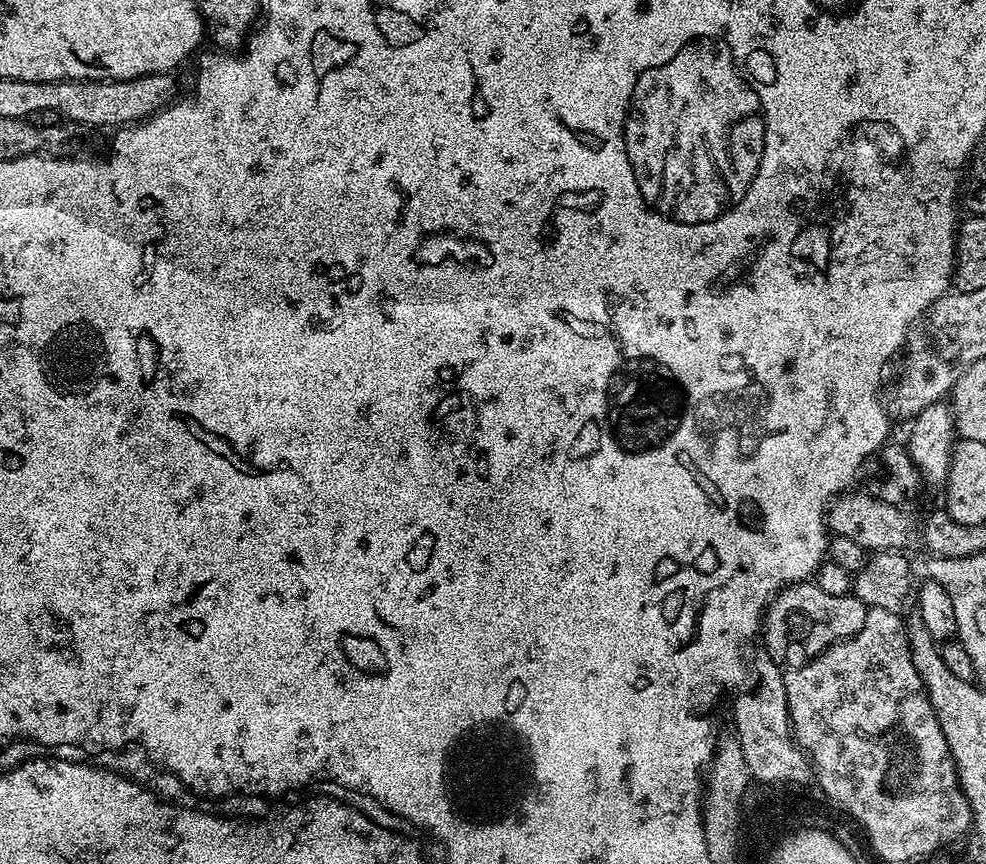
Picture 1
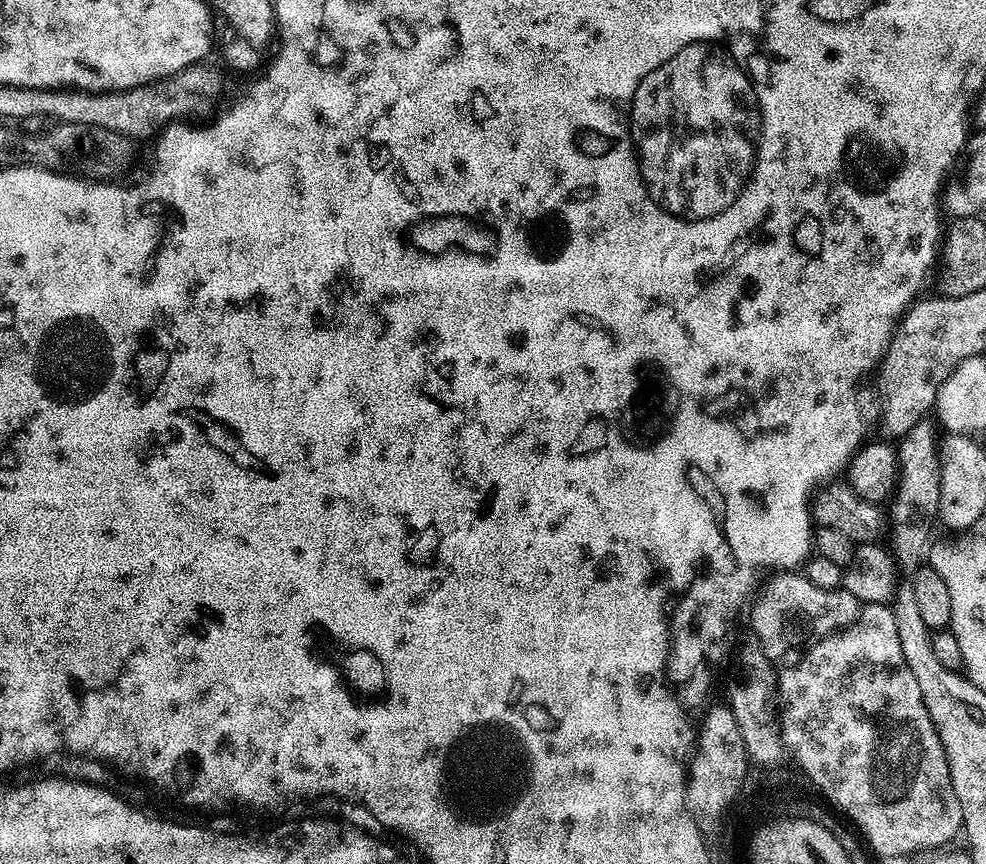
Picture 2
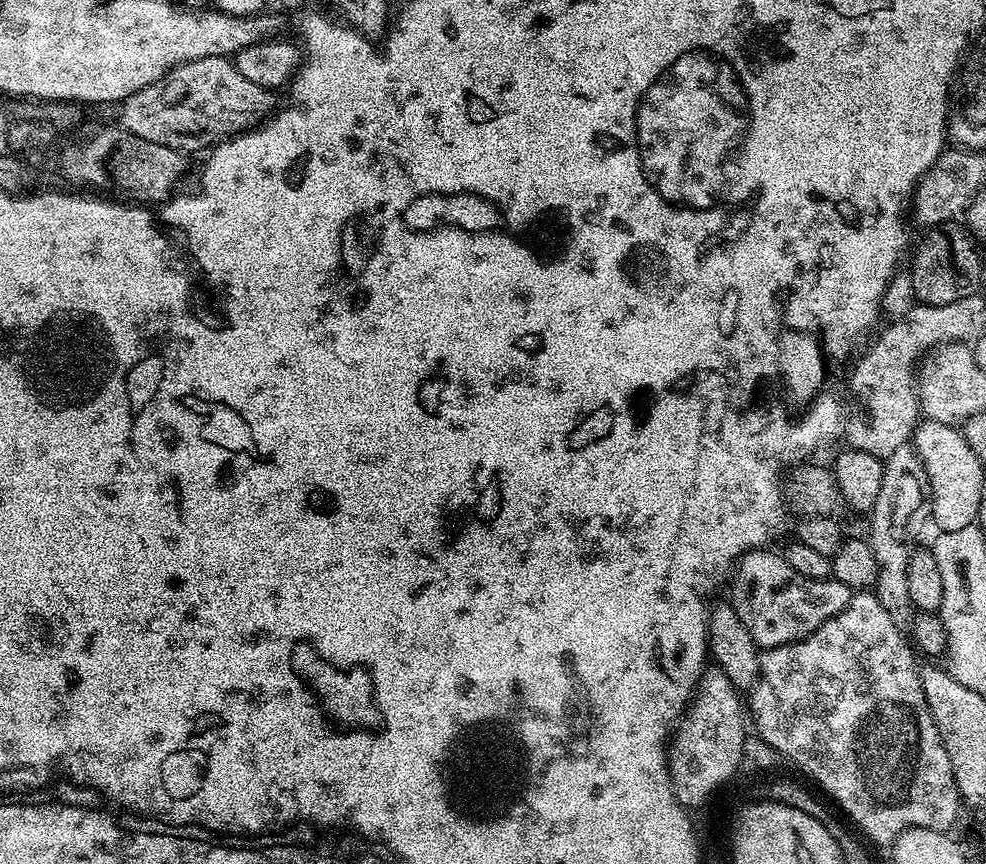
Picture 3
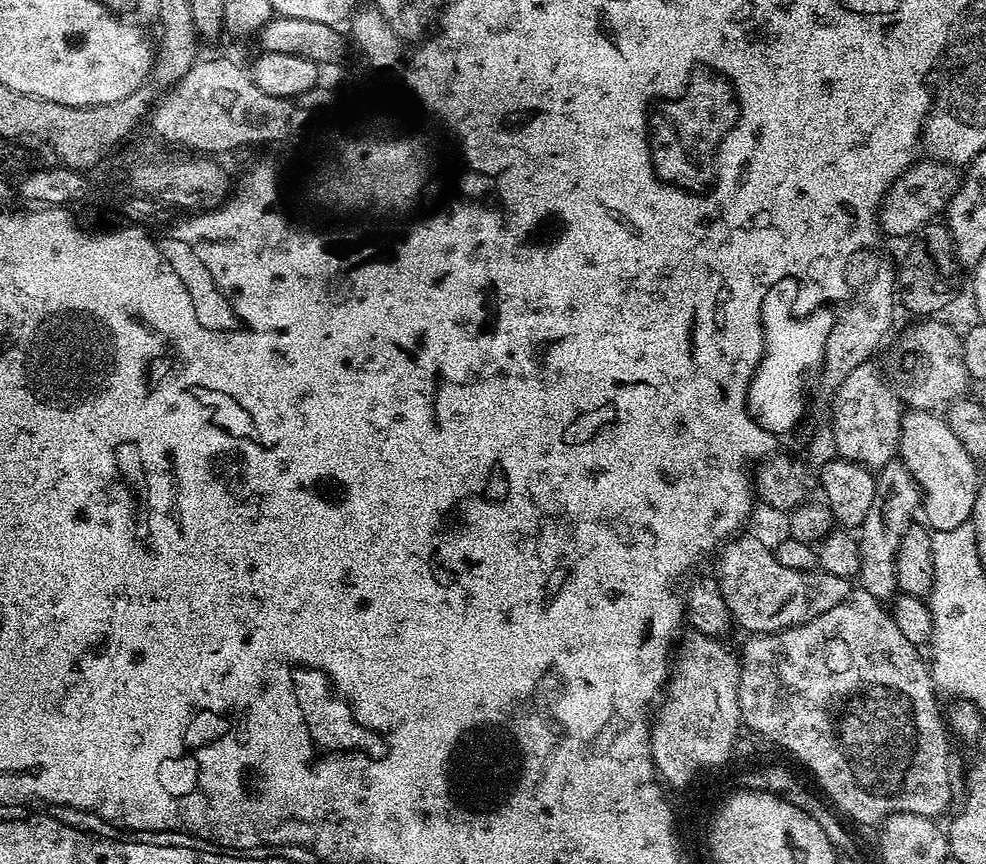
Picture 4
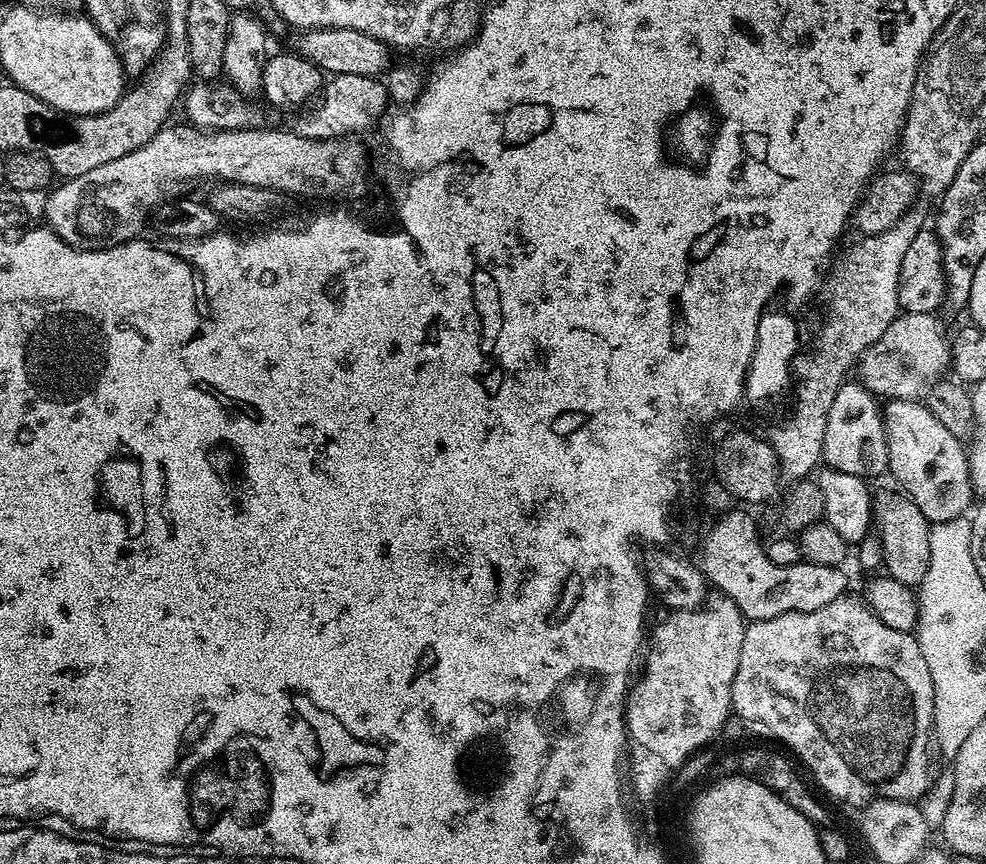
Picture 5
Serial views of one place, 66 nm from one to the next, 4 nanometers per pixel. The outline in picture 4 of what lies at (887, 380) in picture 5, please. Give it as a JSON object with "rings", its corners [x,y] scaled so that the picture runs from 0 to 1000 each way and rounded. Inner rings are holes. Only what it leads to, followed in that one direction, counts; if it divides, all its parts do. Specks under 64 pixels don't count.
{"rings":[[[941,368],[938,369],[936,373],[929,373],[929,376],[926,377],[925,381],[922,382],[921,385],[918,387],[917,390],[913,394],[913,407],[909,407],[906,410],[905,413],[901,417],[901,426],[899,425],[899,435],[902,441],[906,446],[911,447],[911,457],[916,464],[918,469],[922,473],[925,475],[932,475],[935,477],[943,477],[946,475],[953,475],[956,473],[958,470],[966,466],[967,463],[973,463],[975,459],[979,457],[978,454],[982,449],[982,444],[984,446],[984,436],[982,434],[982,429],[980,428],[980,419],[976,419],[976,389],[975,385],[972,383],[969,384],[968,381],[965,380],[961,375],[956,375],[955,372],[953,372],[953,368]]]}

